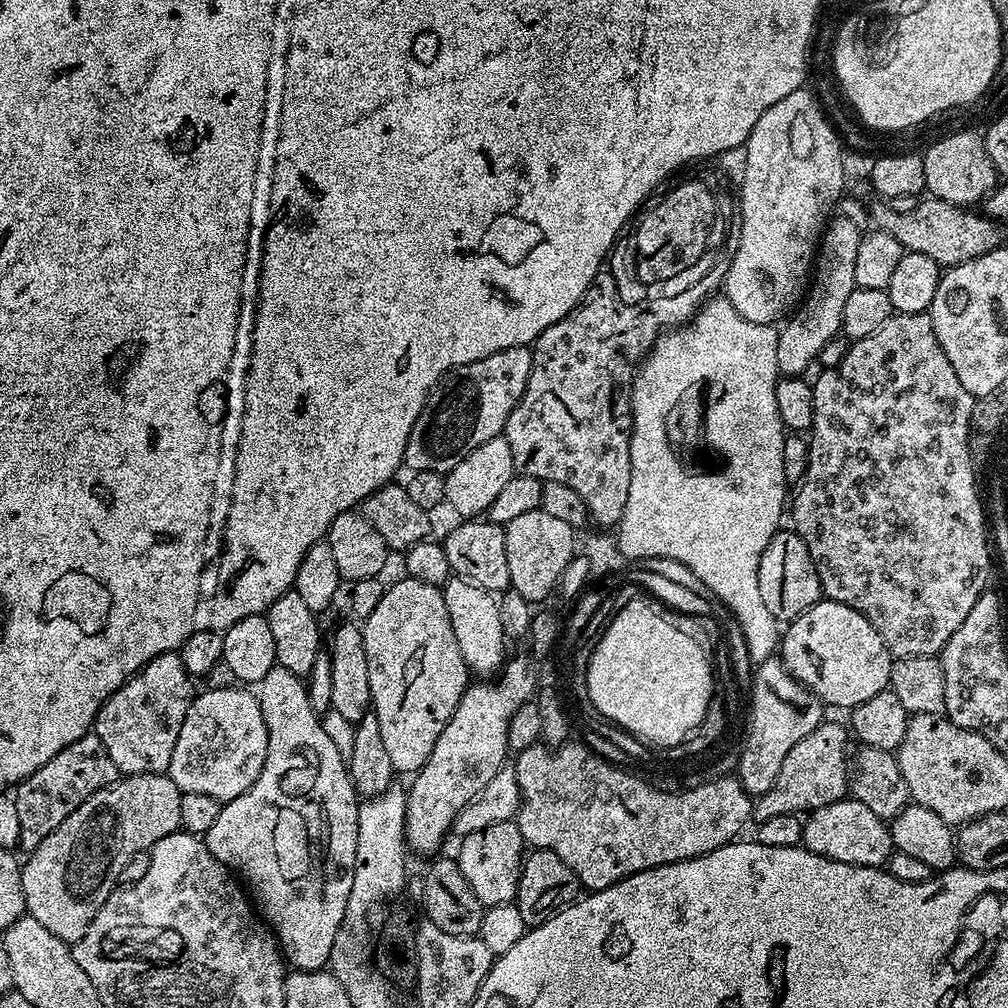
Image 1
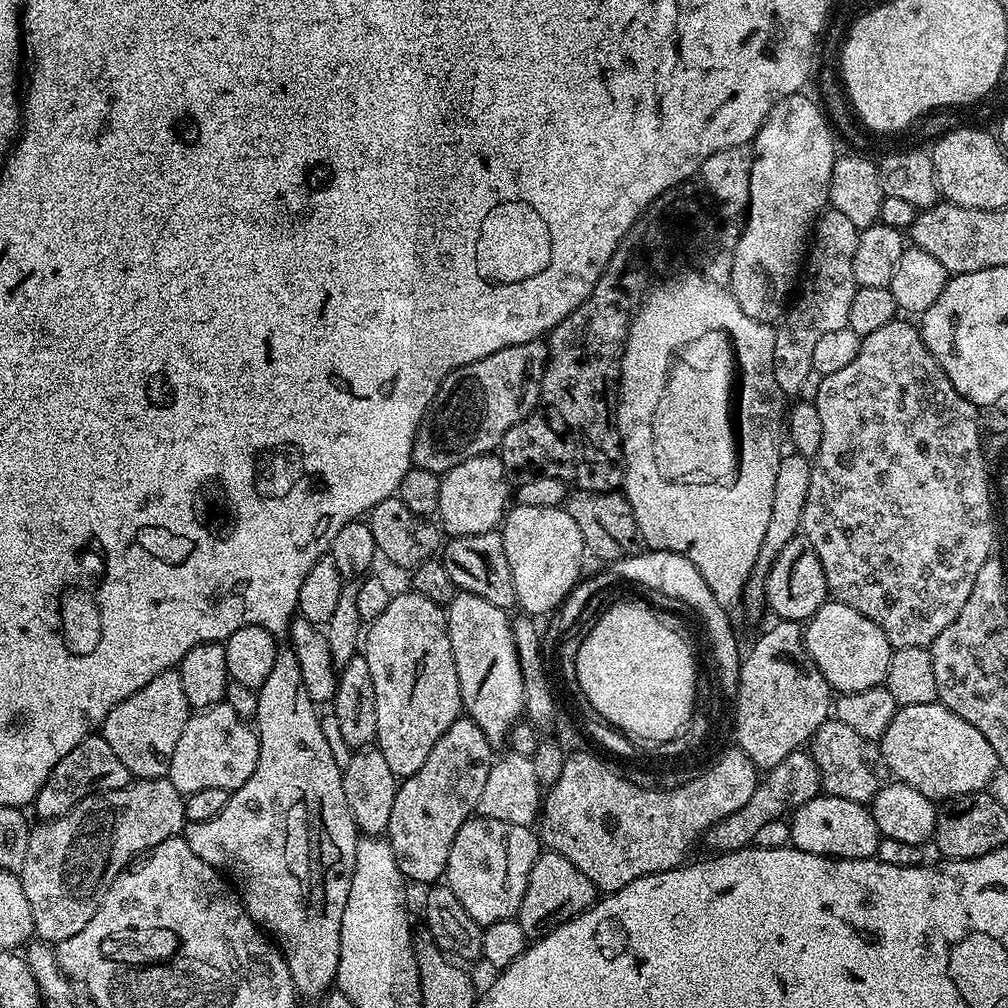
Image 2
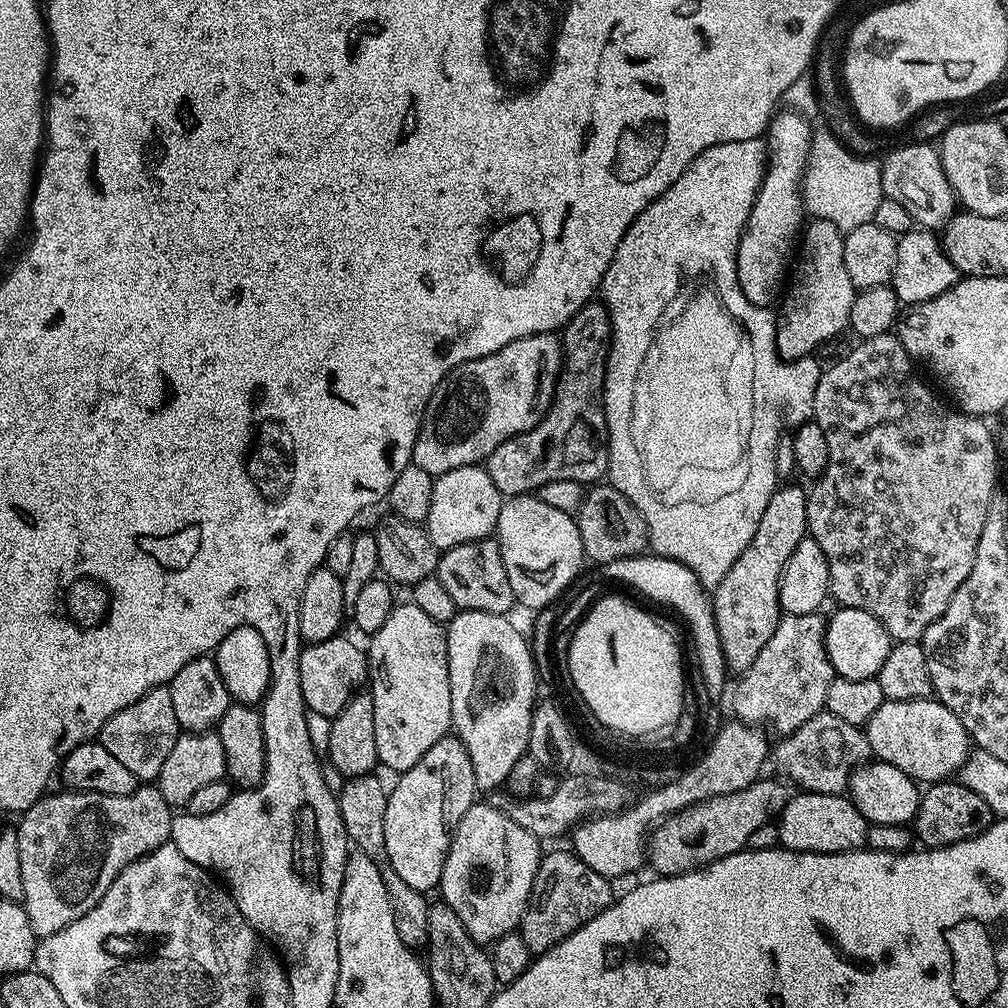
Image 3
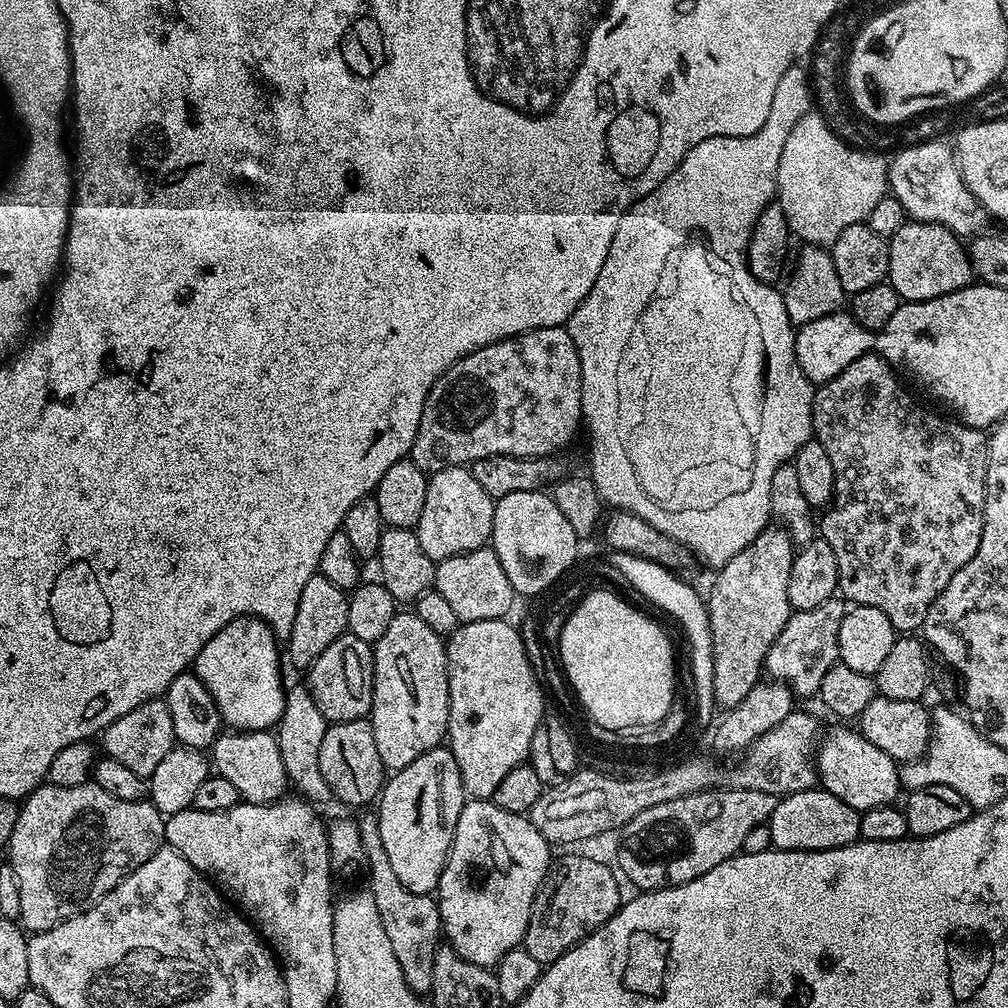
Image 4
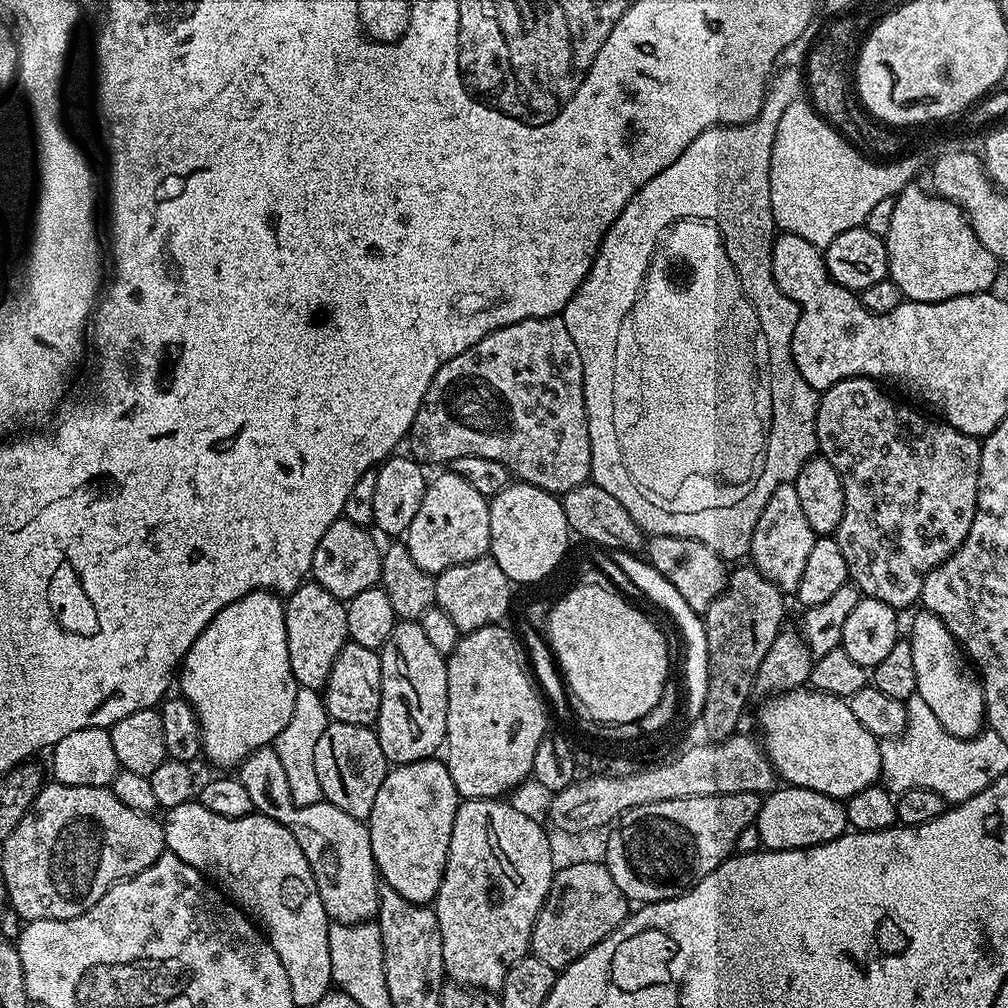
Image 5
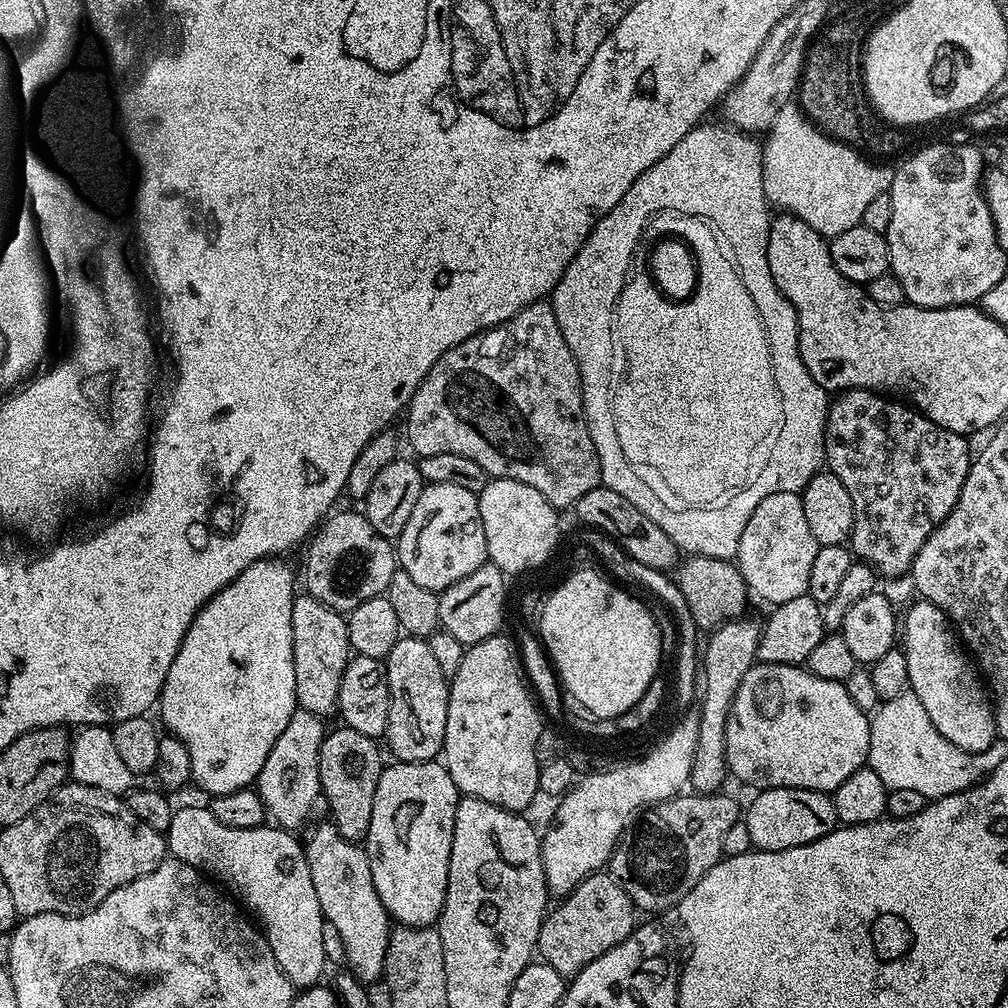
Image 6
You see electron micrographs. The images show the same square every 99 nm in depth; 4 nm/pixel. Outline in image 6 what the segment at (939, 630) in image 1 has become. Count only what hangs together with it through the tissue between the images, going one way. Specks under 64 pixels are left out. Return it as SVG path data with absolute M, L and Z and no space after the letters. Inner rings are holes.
M866 388L847 389L831 401L826 430L824 431L824 458L827 471L833 472L842 481L842 486L846 486L846 491L850 493L850 502L854 502L854 530L850 541L850 551L857 561L868 564L873 572L881 577L900 576L903 572L905 575L911 569L914 558L918 554L918 550L922 550L926 538L930 538L932 531L947 520L950 510L954 510L954 506L958 502L958 496L962 494L966 474L974 459L973 449L968 449L968 444L964 440L967 439L961 433L951 432L934 422L930 422L930 418L926 418L907 403L897 402L887 395Z

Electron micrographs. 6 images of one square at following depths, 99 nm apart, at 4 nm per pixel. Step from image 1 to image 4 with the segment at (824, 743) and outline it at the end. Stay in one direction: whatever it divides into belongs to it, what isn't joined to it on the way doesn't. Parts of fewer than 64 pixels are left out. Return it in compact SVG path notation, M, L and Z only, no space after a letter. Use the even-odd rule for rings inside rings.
M714 788L695 792L686 798L674 798L634 817L624 825L620 836L620 849L615 863L624 871L623 879L640 892L653 892L659 888L682 886L702 878L714 866L737 855L746 842L746 834L754 826L767 824L774 814L778 797L762 794L762 790L741 788Z

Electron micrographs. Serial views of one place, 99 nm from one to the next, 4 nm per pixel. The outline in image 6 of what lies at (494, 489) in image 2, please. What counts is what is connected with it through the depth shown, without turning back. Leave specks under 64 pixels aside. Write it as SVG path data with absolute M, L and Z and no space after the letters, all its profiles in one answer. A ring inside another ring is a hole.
M425 484L410 514L410 522L406 522L394 547L402 571L431 592L444 592L454 582L466 578L466 574L474 574L488 560L477 493L462 490L462 486Z

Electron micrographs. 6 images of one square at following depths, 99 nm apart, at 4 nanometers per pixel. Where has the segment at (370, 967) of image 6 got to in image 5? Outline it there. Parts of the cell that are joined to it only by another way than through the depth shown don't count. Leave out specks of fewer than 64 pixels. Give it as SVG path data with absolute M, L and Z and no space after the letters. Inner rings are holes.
M275 747L260 748L251 752L238 765L238 778L242 786L246 786L250 794L253 809L261 816L269 816L294 834L298 846L302 846L302 854L306 854L306 862L310 862L310 870L314 874L314 882L318 886L318 898L322 898L322 906L326 910L329 921L338 924L366 924L375 921L382 883L374 862L374 850L370 846L370 830L365 821L350 818L346 810L338 810L329 800L322 799L310 806L298 806L294 798L290 798L290 785L286 782L286 773L278 758Z

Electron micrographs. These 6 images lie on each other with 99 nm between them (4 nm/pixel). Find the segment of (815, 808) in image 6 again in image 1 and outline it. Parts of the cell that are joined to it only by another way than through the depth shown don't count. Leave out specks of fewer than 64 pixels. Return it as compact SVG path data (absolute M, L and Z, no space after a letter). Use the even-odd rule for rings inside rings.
M845 798L830 806L822 806L807 813L804 820L803 847L809 852L825 856L834 862L846 862L858 866L879 868L887 865L894 851L892 829L874 810L862 806L862 802Z

